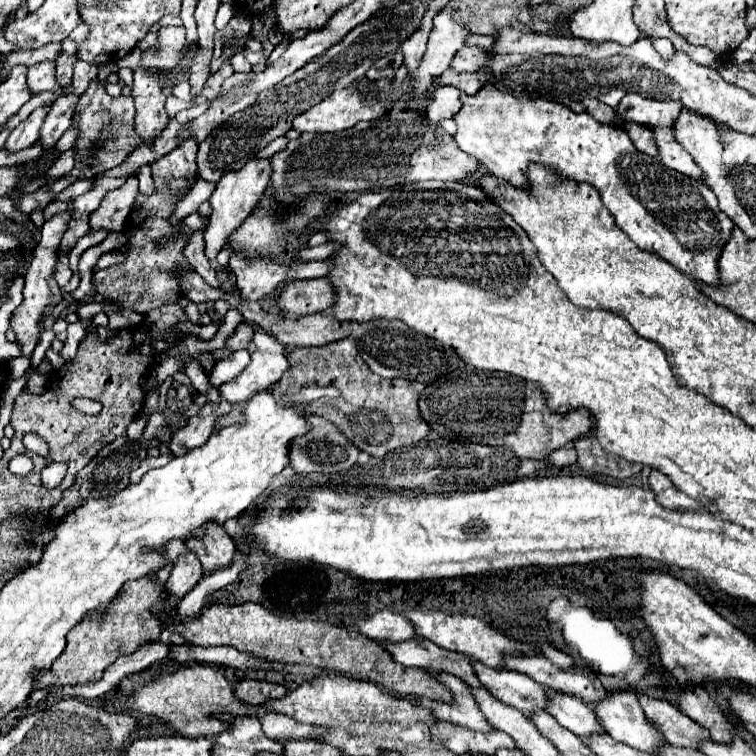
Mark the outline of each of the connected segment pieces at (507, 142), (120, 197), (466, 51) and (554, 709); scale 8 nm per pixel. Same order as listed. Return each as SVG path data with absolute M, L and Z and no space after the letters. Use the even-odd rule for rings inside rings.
M484 85L478 95L462 95L462 109L454 117L458 133L454 135L458 147L468 155L476 157L494 177L508 181L516 189L530 189L528 167L532 163L542 163L558 173L560 179L572 179L578 183L588 183L598 189L604 205L614 213L618 227L642 249L656 253L680 273L692 277L698 283L720 287L718 259L724 245L728 243L734 223L718 209L718 199L708 185L694 181L678 171L662 165L656 157L646 157L634 149L628 133L620 127L598 123L588 113L574 113L568 107L544 99L522 101L508 93L498 91L492 85Z
M128 179L126 185L122 185L114 193L108 193L102 199L102 205L94 213L90 213L90 227L92 229L104 227L106 231L122 231L124 221L126 221L130 209L134 207L134 201L140 193L138 187L132 187L130 181L134 181L134 179Z
M462 47L454 55L450 69L456 73L474 73L478 67L482 67L482 53L484 49L478 47Z
M544 687L544 691L546 691L546 697L550 699L550 703L548 703L548 713L550 713L562 727L566 727L568 731L572 731L572 733L578 735L578 737L588 737L588 735L594 735L594 733L602 733L602 729L600 729L600 725L598 725L598 719L594 717L594 713L592 713L592 709L590 709L588 703L584 703L584 701L578 699L578 697L572 697L572 695L568 695L568 693L558 693L558 691L548 689L548 687Z

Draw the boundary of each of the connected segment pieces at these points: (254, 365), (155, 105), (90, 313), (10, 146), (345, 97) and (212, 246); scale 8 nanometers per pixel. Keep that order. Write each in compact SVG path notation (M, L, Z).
M256 331L254 339L260 339L260 347L252 353L250 365L236 379L220 385L218 389L220 395L234 405L244 403L256 393L270 389L290 367L284 345L280 341L264 331Z
M136 69L134 71L134 131L142 139L144 145L152 145L154 139L160 137L168 123L168 115L164 109L164 93L162 93L164 75L152 69Z
M88 303L88 305L82 305L76 313L78 313L80 319L90 319L90 317L94 317L98 311L102 311L102 307L104 307L104 303Z
M36 109L26 121L22 121L22 125L18 125L6 139L4 143L4 149L10 151L10 153L16 153L16 151L22 151L30 145L36 143L38 139L38 129L46 117L48 109Z
M354 87L338 89L318 105L294 119L294 129L304 133L336 133L354 127L358 121L372 121L388 113L390 103L378 99L366 105L368 97Z
M250 159L242 169L226 173L220 181L216 191L210 195L210 207L212 207L212 215L208 219L208 225L204 229L204 241L206 241L206 257L214 259L226 245L228 235L238 229L238 225L242 225L242 221L252 213L252 209L256 207L256 203L260 201L260 197L266 191L266 185L270 183L270 175L272 175L272 165L270 159Z

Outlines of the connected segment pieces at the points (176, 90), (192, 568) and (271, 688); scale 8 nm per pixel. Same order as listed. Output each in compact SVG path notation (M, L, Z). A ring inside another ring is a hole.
M182 81L173 87L172 94L186 102L192 100L191 86L188 81Z
M188 553L186 557L178 559L172 567L170 579L166 581L166 589L170 595L182 599L200 579L202 579L202 565L196 559L194 553Z
M240 679L234 683L234 695L250 705L262 705L268 699L278 699L286 695L286 689L282 685L274 685L268 681L256 681L256 679Z

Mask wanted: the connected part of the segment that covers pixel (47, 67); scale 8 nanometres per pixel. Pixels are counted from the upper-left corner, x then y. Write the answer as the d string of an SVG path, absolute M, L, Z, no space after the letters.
M44 61L36 63L28 69L28 87L32 93L42 93L42 91L56 91L56 81L54 81L54 63Z

